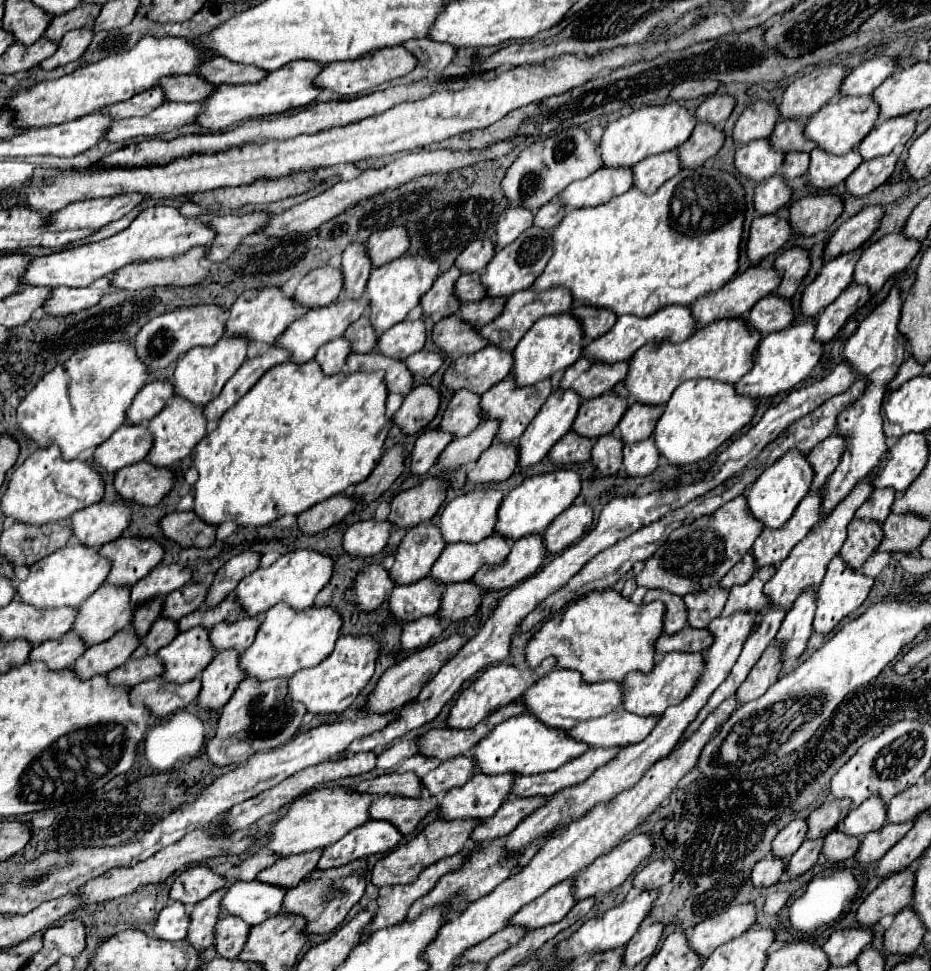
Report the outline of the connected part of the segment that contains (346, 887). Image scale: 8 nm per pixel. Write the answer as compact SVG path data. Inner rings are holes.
M355 860L347 866L327 868L327 870L313 870L301 884L287 890L285 896L285 912L301 914L307 918L305 932L307 934L327 934L335 930L347 916L347 912L359 902L365 894L365 876L367 876L367 860Z

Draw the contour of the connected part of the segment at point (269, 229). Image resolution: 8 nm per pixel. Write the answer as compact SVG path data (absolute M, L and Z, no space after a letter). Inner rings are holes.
M517 136L517 138L511 138L509 142L495 142L491 146L483 146L479 150L449 150L449 148L441 148L441 150L419 150L419 152L409 152L409 154L403 154L399 156L397 160L389 162L387 166L379 168L379 170L365 170L361 172L357 178L349 180L349 182L337 182L333 184L331 188L327 188L325 192L305 200L303 204L297 204L289 210L285 210L283 214L277 214L273 216L273 222L269 222L269 226L265 226L265 230L261 230L263 234L267 236L285 236L289 232L311 232L315 228L319 228L321 224L329 222L331 218L339 216L343 210L349 210L353 206L357 206L361 200L369 200L385 190L391 190L391 188L399 188L401 184L413 180L413 178L419 178L419 176L425 176L425 174L437 174L437 172L449 172L449 170L457 170L457 168L463 168L463 166L473 166L477 162L483 162L483 160L495 160L495 158L501 158L501 156L507 156L509 152L513 152L517 146L525 144L527 136Z

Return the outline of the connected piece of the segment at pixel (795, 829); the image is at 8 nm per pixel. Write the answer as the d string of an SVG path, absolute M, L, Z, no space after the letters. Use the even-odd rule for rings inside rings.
M793 820L789 822L773 840L773 856L777 858L789 858L797 846L805 840L805 820Z

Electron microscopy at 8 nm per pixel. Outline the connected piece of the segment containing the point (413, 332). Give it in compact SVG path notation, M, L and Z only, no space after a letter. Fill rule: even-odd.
M405 320L379 336L377 352L393 360L403 360L409 354L419 352L423 344L425 344L423 320L413 320L413 322Z

